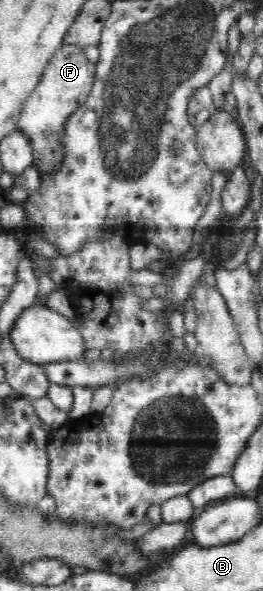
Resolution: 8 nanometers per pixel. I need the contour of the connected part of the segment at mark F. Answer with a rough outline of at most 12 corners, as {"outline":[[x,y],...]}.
{"outline":[[63,44],[25,100],[17,129],[33,166],[62,163],[66,120],[89,98],[95,63]]}

